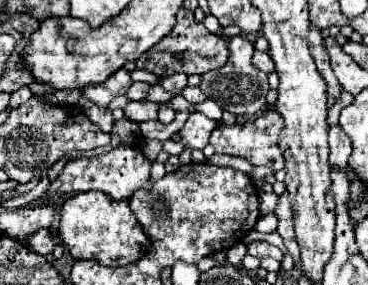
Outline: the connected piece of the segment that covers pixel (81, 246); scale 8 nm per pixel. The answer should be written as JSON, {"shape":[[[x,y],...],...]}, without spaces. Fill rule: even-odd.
{"shape":[[[101,191],[77,193],[63,203],[59,237],[75,259],[93,259],[101,265],[111,267],[135,263],[151,249],[151,241],[137,225],[135,215],[129,209],[129,201],[127,199],[115,201]]]}

